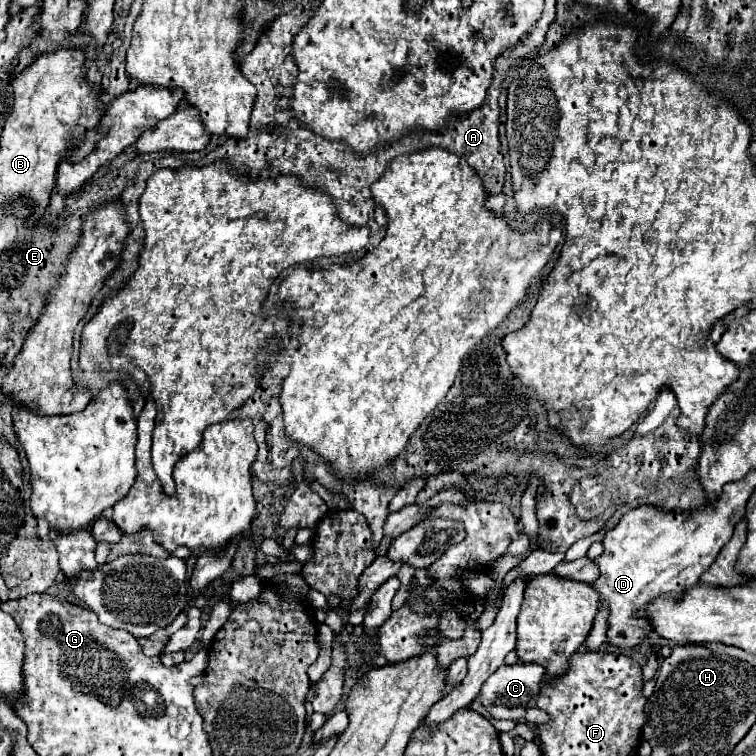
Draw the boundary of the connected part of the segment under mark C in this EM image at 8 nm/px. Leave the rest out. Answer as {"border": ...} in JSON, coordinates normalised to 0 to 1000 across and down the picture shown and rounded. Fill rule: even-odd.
{"border":[[[680,878],[680,881],[661,881],[635,910],[635,929],[643,934],[648,950],[653,952],[690,952],[698,937],[709,934],[714,902],[720,894],[720,884],[714,878]]]}

